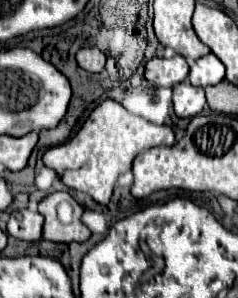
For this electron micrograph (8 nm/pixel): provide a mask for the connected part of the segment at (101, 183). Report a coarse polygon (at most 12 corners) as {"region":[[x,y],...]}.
{"region":[[104,100],[44,164],[108,204],[120,174],[170,126]]}

